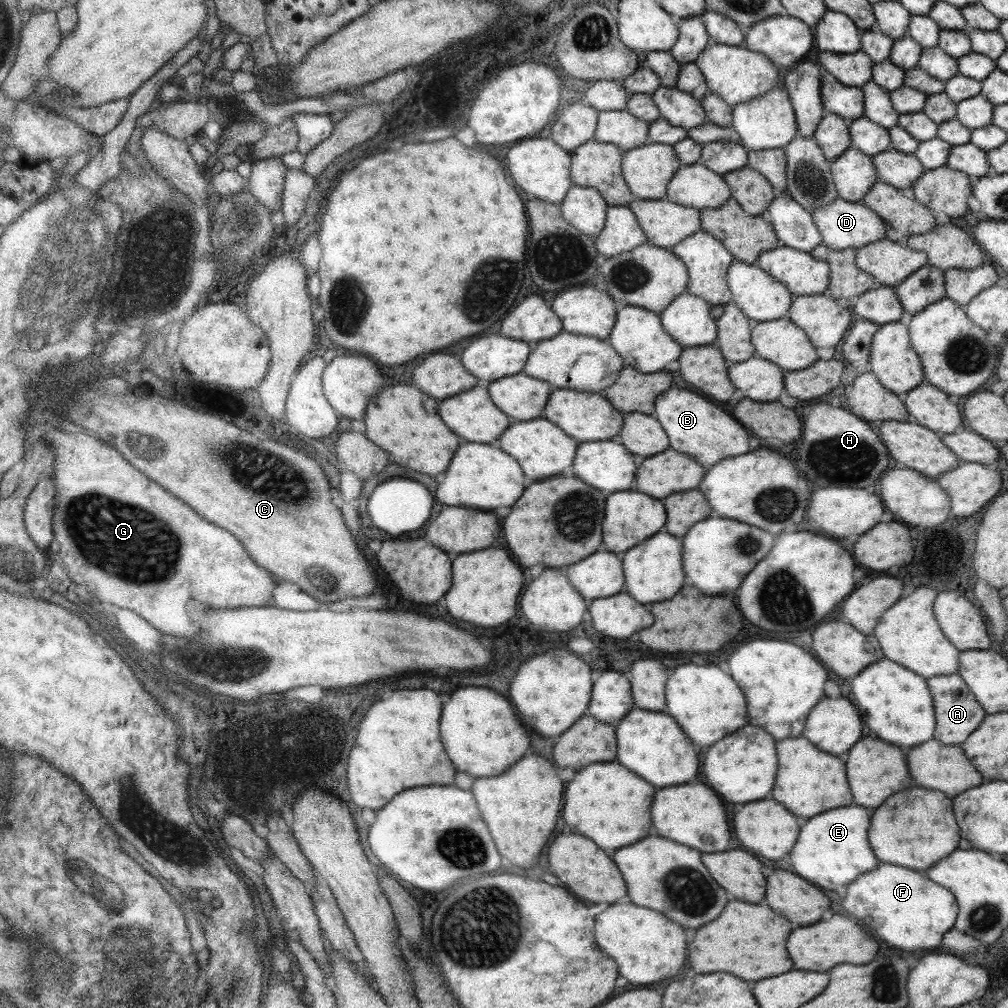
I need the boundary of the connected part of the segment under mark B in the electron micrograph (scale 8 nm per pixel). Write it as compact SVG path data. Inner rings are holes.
M669 387L665 392L657 395L655 398L654 416L663 431L667 432L669 447L681 454L691 456L699 465L705 466L705 470L713 464L717 464L721 458L727 456L737 456L749 452L753 448L753 439L751 433L727 414L719 404L713 404L703 397L689 390ZM749 444L749 446L747 446Z

